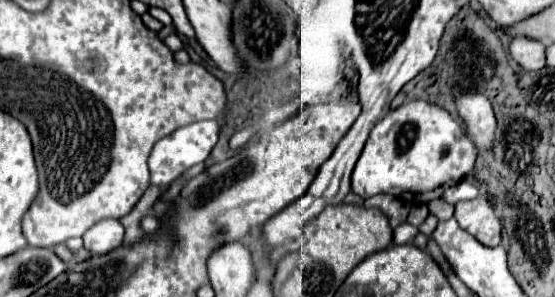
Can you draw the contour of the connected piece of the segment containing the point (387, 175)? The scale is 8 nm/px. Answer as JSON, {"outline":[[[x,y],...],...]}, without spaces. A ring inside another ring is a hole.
{"outline":[[[411,100],[401,104],[399,108],[391,110],[381,122],[377,122],[365,142],[365,148],[355,164],[355,172],[351,178],[351,190],[361,198],[369,198],[373,194],[393,194],[403,200],[411,202],[429,202],[443,196],[443,190],[457,184],[471,168],[475,166],[477,150],[469,138],[463,138],[465,132],[461,128],[453,128],[457,124],[451,120],[451,114],[431,102],[425,100]],[[449,146],[449,152],[443,156],[443,148]]]}

